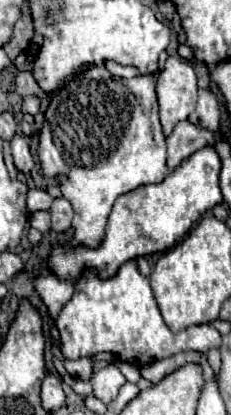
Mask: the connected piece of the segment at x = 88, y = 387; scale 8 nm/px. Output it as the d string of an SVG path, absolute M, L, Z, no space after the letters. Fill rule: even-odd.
M57 360L57 362L53 362L53 364L55 364L55 368L59 370L59 374L61 374L63 381L69 385L79 396L82 398L87 398L93 395L91 381L76 382L67 373L67 370L65 370L65 366L63 366L63 362L61 362L61 360Z

